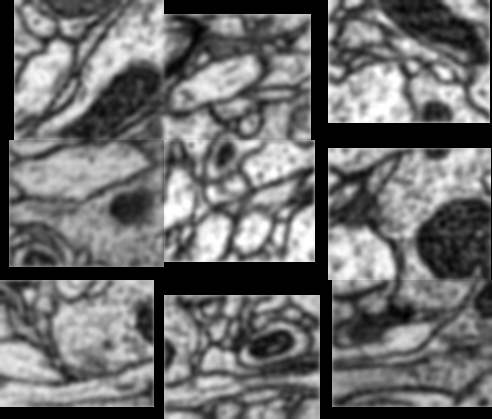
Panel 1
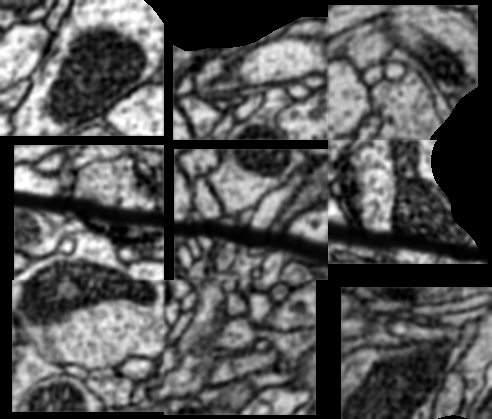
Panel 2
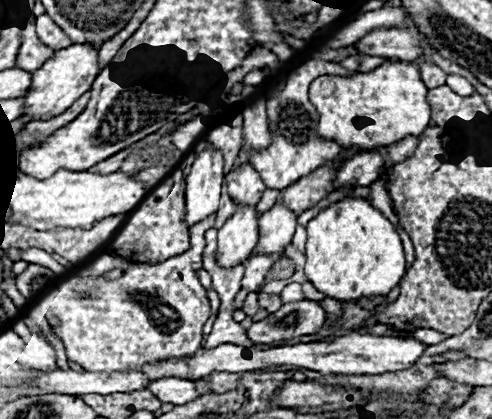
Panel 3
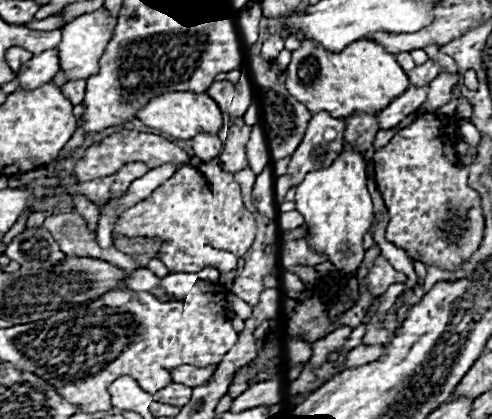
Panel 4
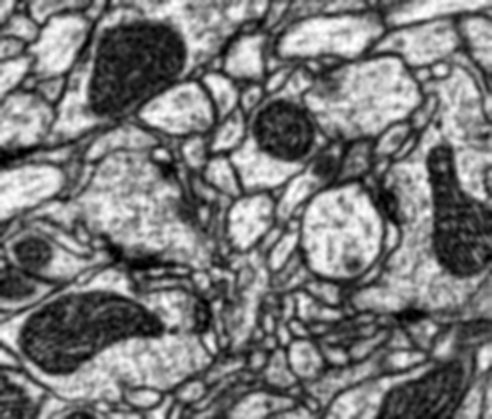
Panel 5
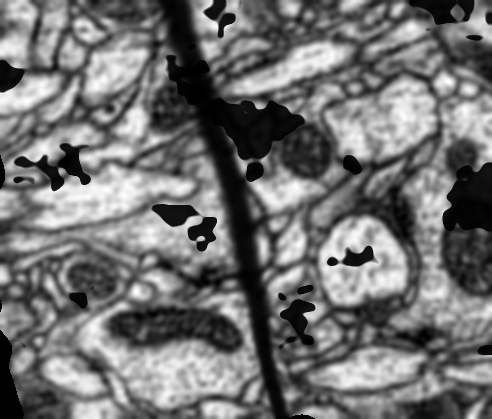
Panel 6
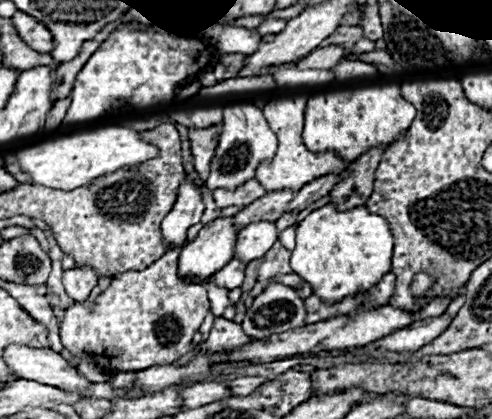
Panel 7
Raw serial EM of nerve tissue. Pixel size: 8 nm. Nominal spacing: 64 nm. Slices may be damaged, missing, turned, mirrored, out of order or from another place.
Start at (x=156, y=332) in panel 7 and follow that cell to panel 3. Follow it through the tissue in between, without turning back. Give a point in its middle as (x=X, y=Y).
(x=158, y=313)

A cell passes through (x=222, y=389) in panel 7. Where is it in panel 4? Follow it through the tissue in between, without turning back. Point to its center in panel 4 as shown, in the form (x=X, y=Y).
(x=125, y=395)

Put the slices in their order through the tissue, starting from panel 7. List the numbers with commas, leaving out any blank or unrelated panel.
7, 1, 3, 6, 2, 5, 4

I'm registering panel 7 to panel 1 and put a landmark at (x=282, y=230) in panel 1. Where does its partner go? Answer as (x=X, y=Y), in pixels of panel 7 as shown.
(x=293, y=228)

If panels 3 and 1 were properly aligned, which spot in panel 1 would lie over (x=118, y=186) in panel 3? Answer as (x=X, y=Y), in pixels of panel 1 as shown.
(x=110, y=158)

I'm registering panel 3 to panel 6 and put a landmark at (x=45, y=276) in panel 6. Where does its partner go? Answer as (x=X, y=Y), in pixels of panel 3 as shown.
(x=8, y=276)

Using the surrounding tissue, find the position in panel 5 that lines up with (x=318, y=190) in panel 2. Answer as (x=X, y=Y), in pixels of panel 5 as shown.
(x=343, y=176)

